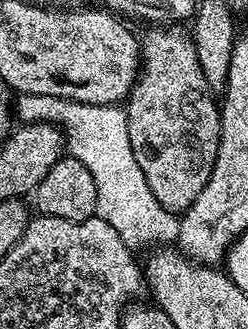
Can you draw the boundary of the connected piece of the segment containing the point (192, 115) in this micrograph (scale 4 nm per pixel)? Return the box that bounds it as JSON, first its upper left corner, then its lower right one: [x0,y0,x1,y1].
[124,26,221,214]

